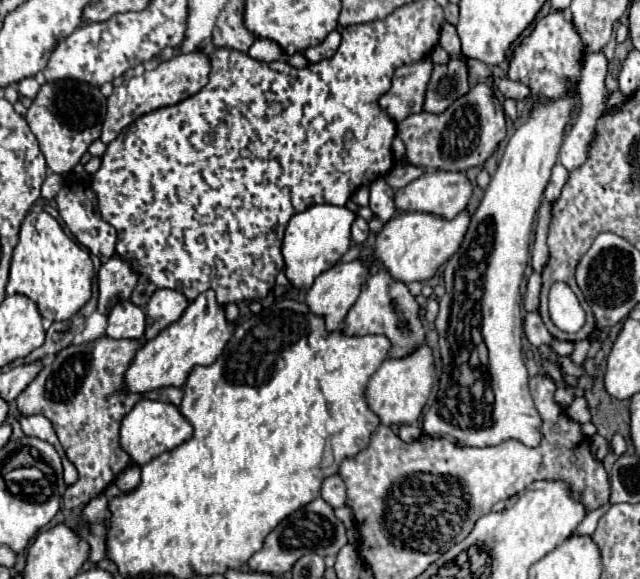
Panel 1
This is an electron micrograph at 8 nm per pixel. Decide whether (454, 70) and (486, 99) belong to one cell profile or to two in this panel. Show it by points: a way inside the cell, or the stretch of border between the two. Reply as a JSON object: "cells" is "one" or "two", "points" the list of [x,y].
{"cells":"two","points":[[423,111],[441,114],[446,108],[450,107],[454,100],[467,94],[471,88]]}

